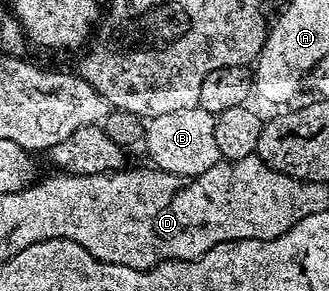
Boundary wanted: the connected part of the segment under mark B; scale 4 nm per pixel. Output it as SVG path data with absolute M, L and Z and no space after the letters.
M195 106L179 109L175 113L159 113L159 117L145 124L143 148L153 158L152 166L174 177L192 177L207 173L216 163L222 162L219 145L215 145L215 121L217 116L207 109Z

